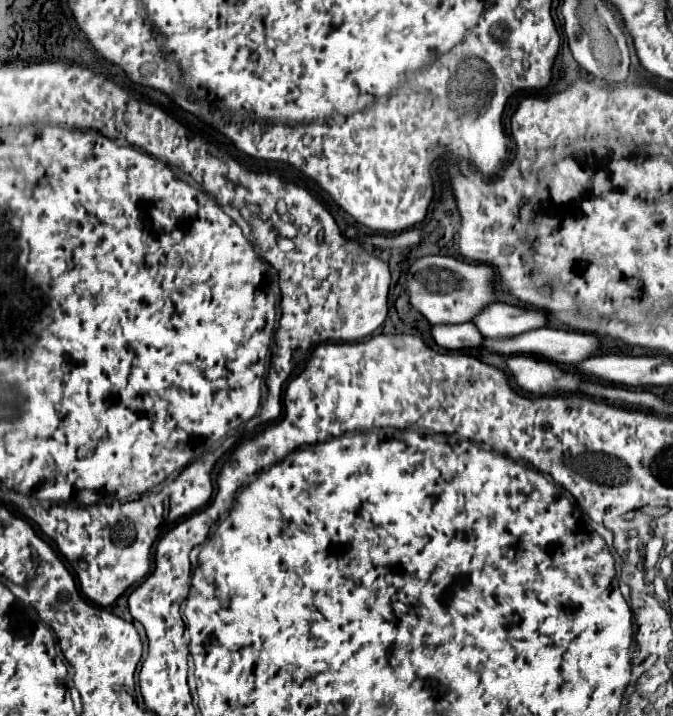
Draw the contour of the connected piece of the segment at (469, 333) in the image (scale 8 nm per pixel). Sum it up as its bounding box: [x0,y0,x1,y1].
[432,323,482,351]

